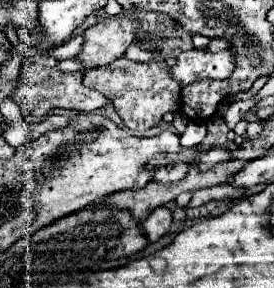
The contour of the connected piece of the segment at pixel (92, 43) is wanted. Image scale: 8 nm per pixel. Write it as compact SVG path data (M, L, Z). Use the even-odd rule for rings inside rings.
M107 18L87 28L83 34L83 48L77 54L83 70L101 68L121 58L133 42L137 28L139 22L129 18Z

